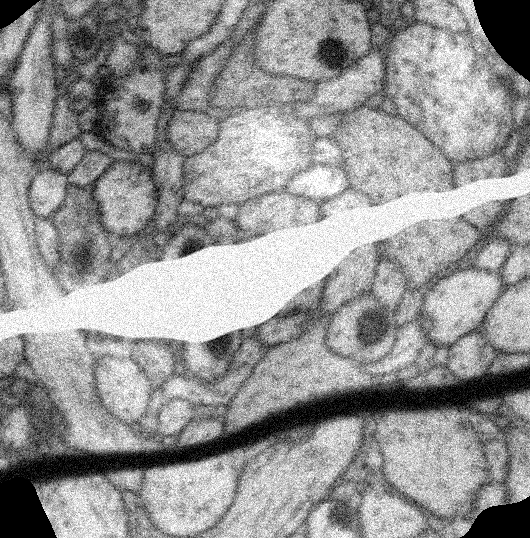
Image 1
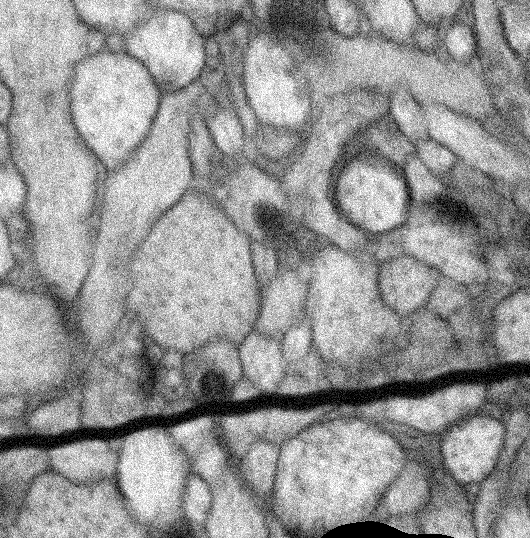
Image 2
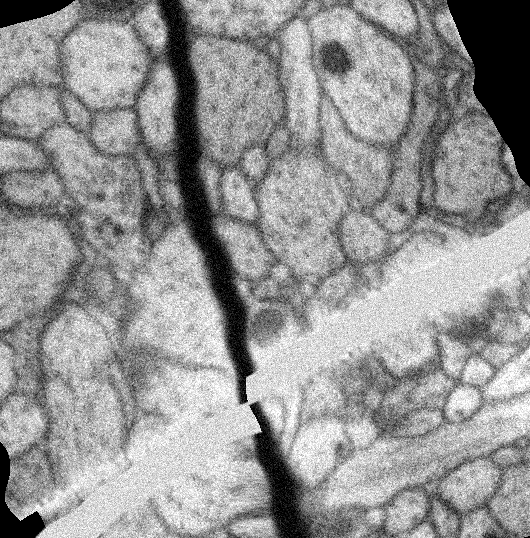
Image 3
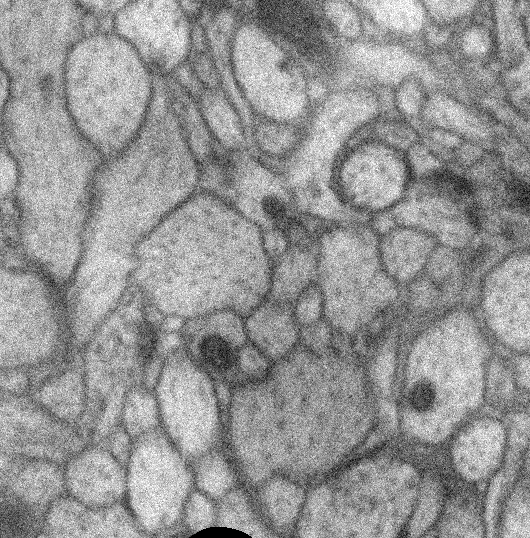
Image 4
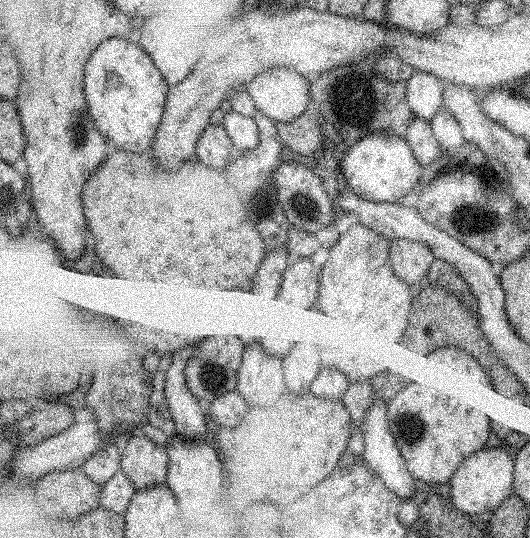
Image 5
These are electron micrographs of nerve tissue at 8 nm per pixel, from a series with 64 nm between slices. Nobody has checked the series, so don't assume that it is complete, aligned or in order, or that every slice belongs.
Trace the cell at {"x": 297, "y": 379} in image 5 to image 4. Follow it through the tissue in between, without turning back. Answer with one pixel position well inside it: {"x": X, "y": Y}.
{"x": 308, "y": 308}

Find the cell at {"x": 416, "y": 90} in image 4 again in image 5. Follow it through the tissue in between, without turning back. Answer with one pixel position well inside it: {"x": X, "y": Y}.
{"x": 424, "y": 94}

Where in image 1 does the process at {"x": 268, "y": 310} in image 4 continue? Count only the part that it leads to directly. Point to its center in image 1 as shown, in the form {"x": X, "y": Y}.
{"x": 356, "y": 258}

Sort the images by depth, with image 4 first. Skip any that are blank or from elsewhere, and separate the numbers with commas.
4, 2, 3, 1, 5

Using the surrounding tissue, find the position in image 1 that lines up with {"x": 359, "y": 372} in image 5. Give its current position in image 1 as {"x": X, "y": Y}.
{"x": 309, "y": 124}

